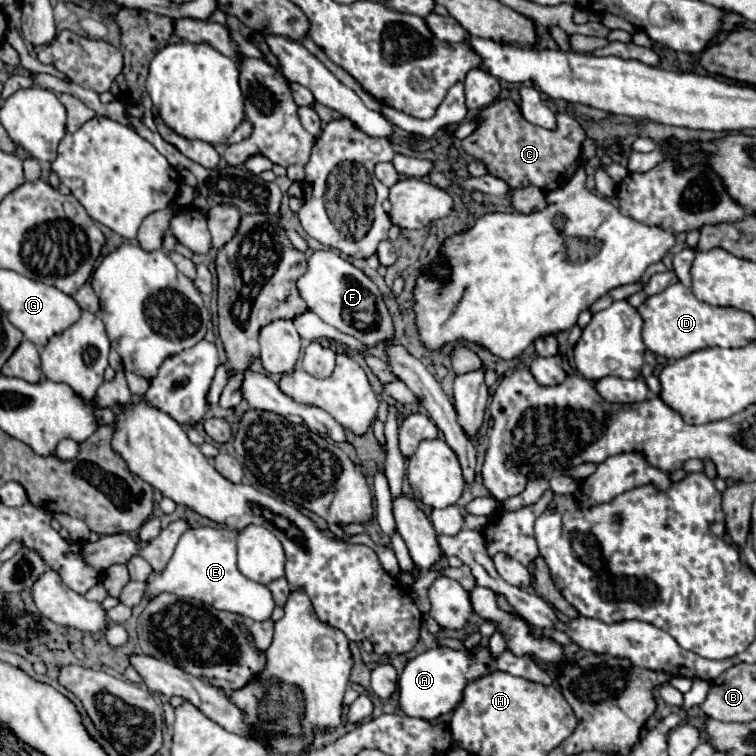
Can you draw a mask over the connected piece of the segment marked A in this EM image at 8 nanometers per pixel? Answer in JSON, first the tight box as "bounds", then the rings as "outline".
{"bounds":[399,646,553,722],"outline":[[[437,646],[437,648],[431,648],[427,652],[419,654],[417,658],[409,660],[409,664],[405,666],[403,676],[399,678],[401,710],[411,718],[421,718],[421,720],[433,722],[439,716],[455,710],[457,704],[461,704],[463,690],[469,682],[479,680],[481,676],[487,676],[495,670],[501,670],[501,672],[507,672],[513,676],[521,676],[529,682],[537,682],[537,684],[545,684],[545,686],[551,686],[551,682],[553,682],[551,676],[547,674],[547,670],[543,670],[539,664],[535,664],[535,660],[531,656],[515,656],[509,648],[495,658],[495,656],[491,656],[489,648],[481,648],[481,646],[477,650],[449,650],[447,646]]]}

